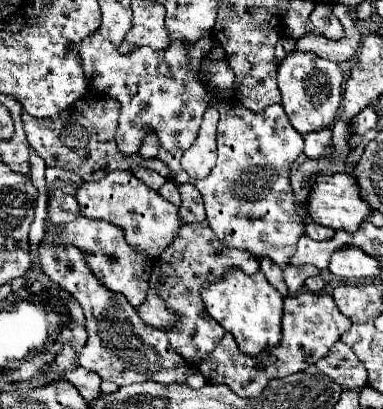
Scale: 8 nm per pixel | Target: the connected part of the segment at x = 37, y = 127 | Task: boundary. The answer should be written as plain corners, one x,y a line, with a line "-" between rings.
96,97
90,101
76,101
72,107
62,111
60,115
52,119
36,119
24,111
24,129
30,147
46,161
48,167
62,167
66,171
72,171
82,177
82,181
96,181
102,175
116,171
116,169
126,169
134,165
141,165
150,168
163,177
169,177
169,169
165,163
156,158
140,159
140,154
136,153
132,157
120,155
116,151
116,141
114,141
114,131
118,125
118,113
120,105
104,111
104,103
118,103
112,97

